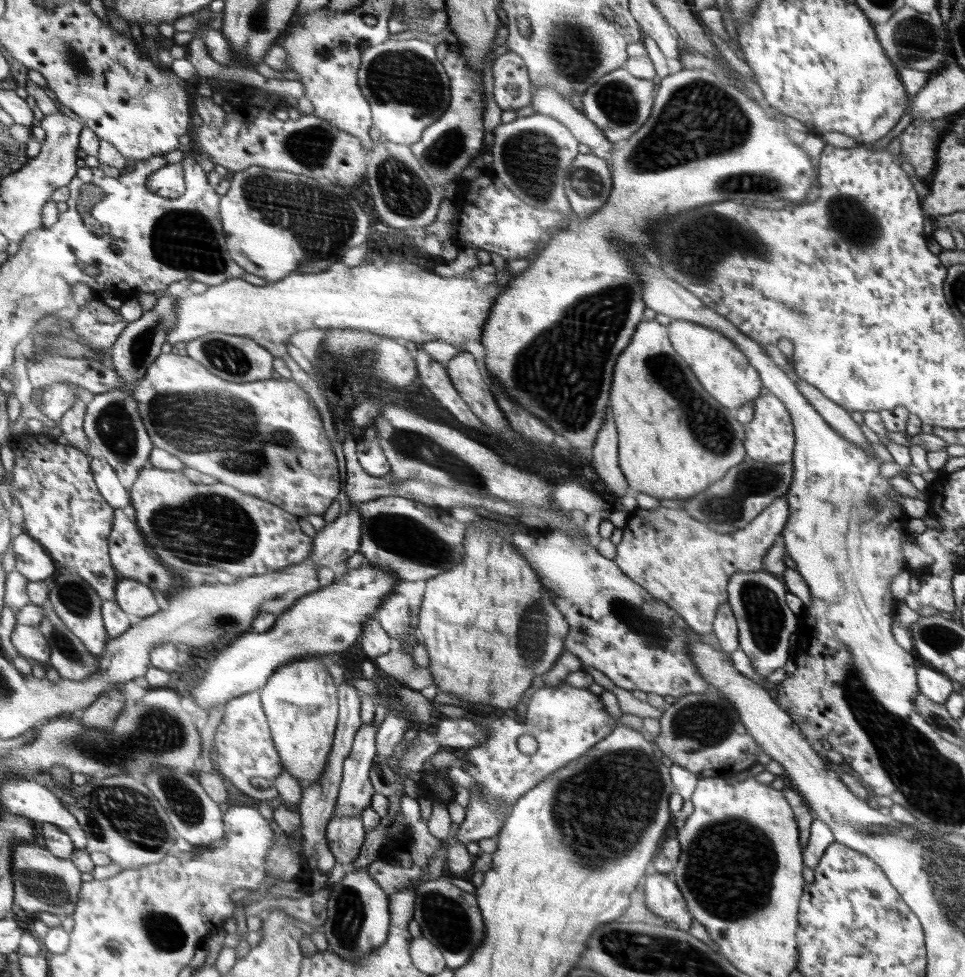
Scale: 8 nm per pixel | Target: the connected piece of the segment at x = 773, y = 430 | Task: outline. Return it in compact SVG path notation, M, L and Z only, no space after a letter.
M769 393L756 398L754 402L754 417L751 422L744 424L746 432L745 450L750 458L770 462L770 464L790 464L793 461L796 448L794 424L789 410L782 404L781 399Z

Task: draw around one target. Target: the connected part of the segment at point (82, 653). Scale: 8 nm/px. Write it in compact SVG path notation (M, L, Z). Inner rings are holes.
M44 603L44 620L38 625L53 648L50 664L62 679L84 682L101 672L101 658L90 652L85 642L61 619L52 606Z

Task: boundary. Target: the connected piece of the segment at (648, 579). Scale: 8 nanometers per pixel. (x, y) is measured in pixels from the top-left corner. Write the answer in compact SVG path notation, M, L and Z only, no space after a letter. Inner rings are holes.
M779 496L768 509L764 509L744 529L734 533L721 534L698 522L683 509L670 509L658 505L653 509L637 507L630 513L622 532L622 542L617 545L617 554L613 561L634 582L645 587L654 598L676 610L689 627L699 634L713 632L713 622L721 604L729 600L728 584L731 577L738 572L761 570L763 559L768 550L774 545L776 538L783 532L786 521L789 520L789 501L787 496Z

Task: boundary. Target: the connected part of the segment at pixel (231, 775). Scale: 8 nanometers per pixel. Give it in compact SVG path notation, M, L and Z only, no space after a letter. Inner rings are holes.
M258 691L234 697L224 708L223 720L215 735L214 761L216 770L229 778L240 790L256 801L273 800L280 792L273 785L281 775L282 762L280 754L274 746L272 731L269 729L267 715L261 703ZM252 778L266 778L271 784L268 788L252 785Z

